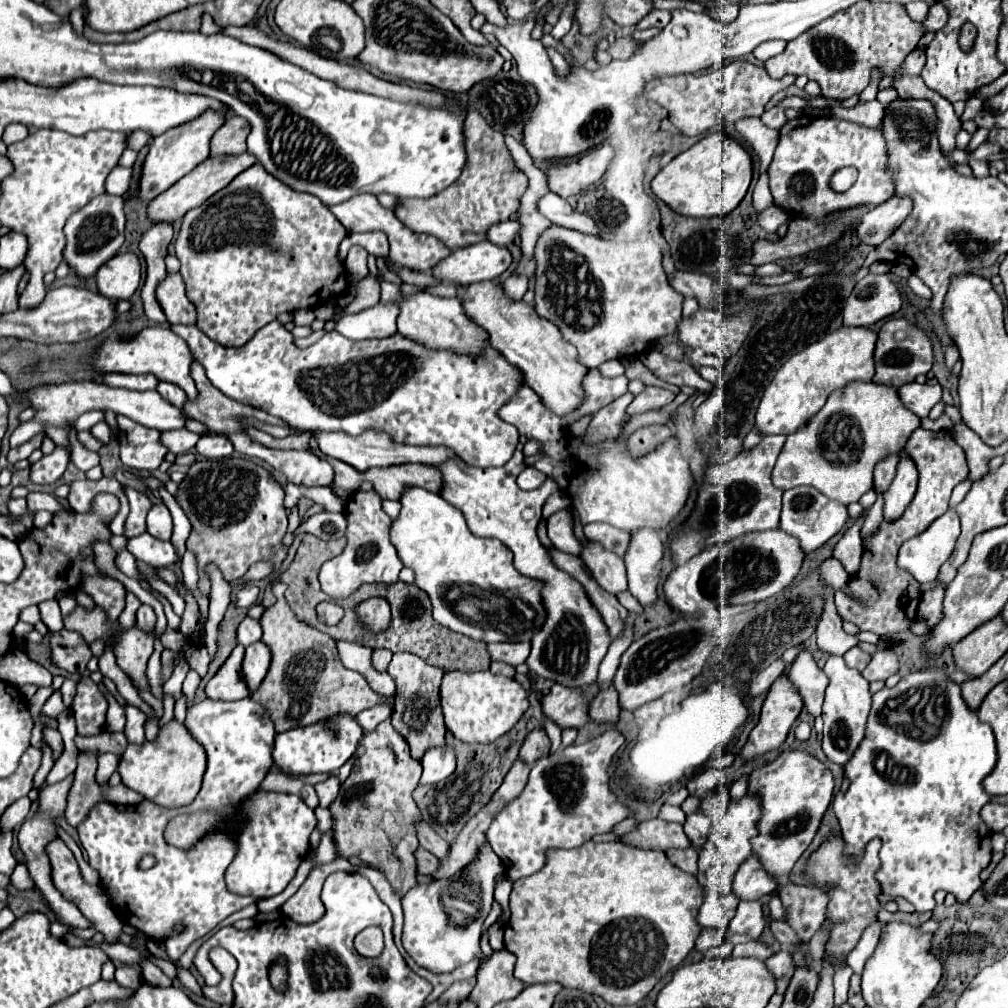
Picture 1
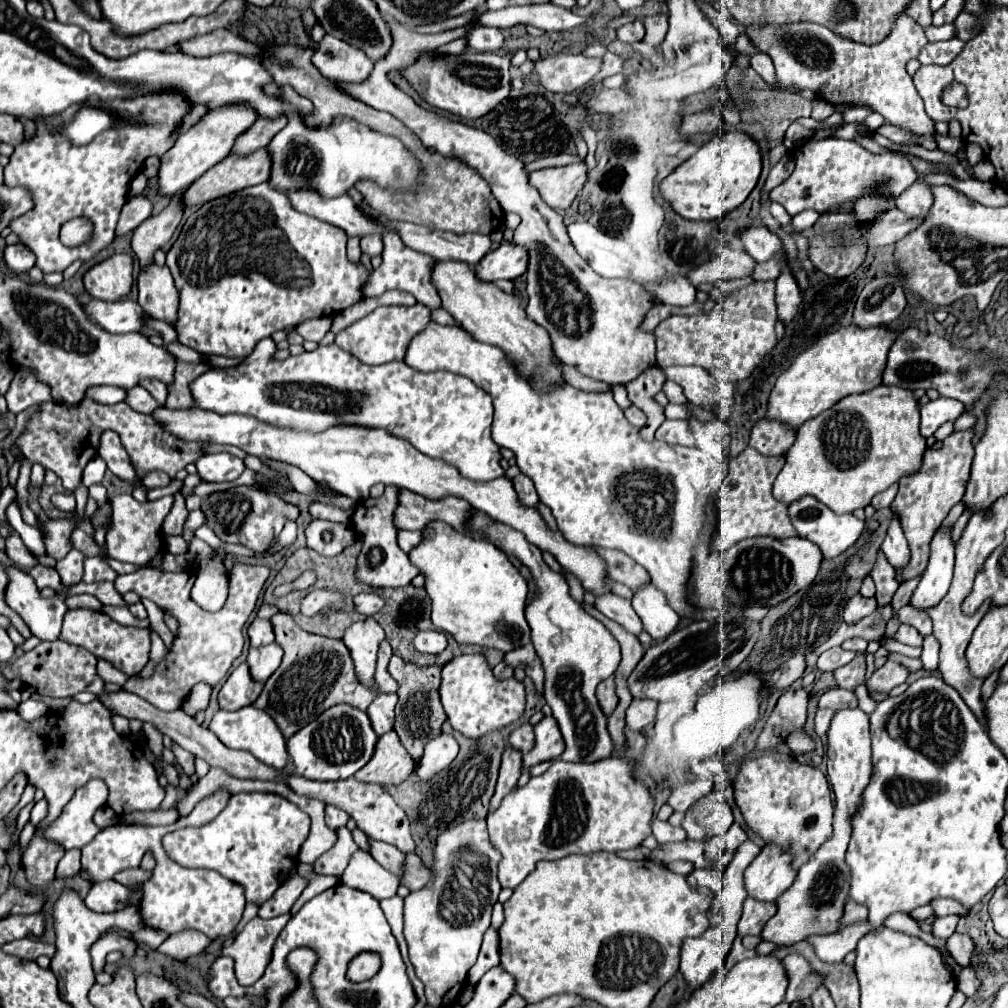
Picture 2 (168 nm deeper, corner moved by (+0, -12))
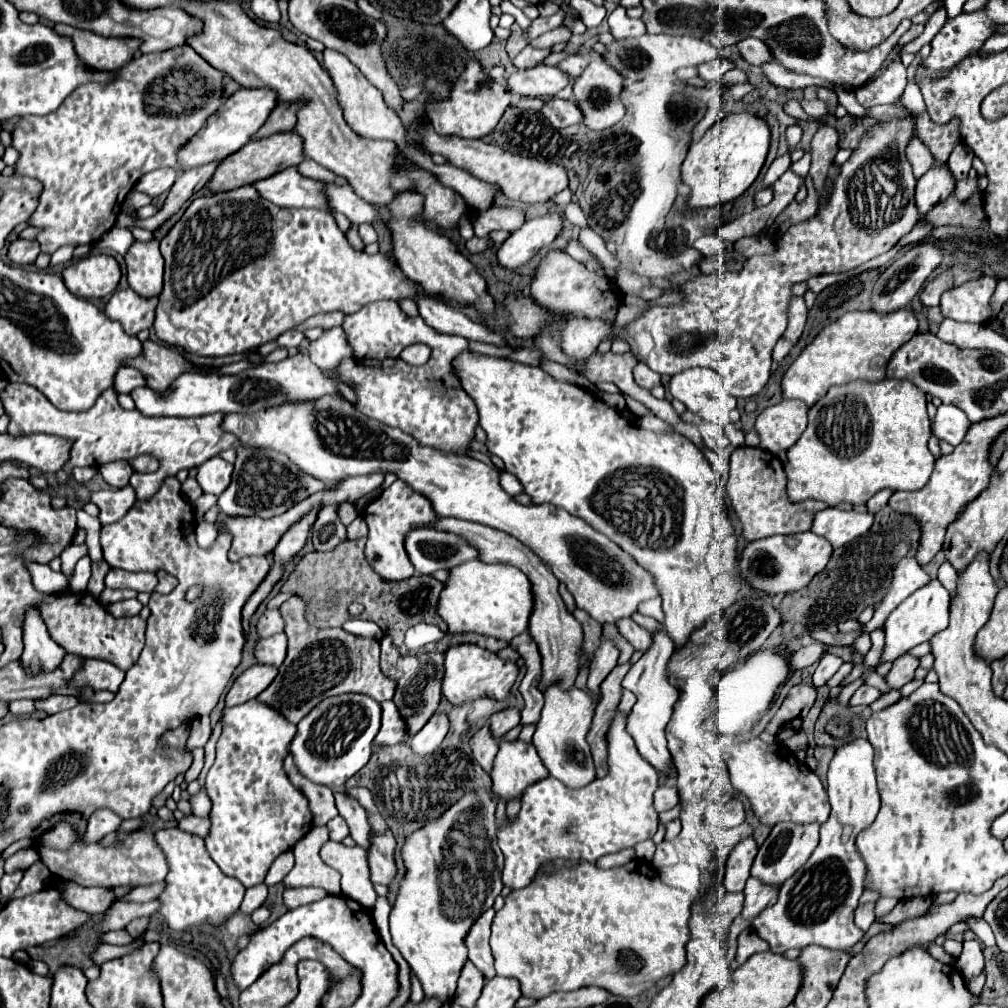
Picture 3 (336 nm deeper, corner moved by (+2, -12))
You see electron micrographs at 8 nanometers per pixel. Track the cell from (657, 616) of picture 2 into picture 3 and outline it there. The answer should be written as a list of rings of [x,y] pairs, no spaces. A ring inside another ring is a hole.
[[[665,628],[653,632],[651,648],[645,652],[645,656],[641,656],[639,662],[633,664],[633,668],[629,670],[629,674],[623,680],[623,686],[637,694],[637,704],[633,706],[631,716],[627,718],[627,732],[633,736],[641,756],[661,772],[665,772],[665,768],[669,766],[669,760],[671,760],[671,754],[667,750],[665,726],[671,718],[673,706],[679,700],[679,690],[675,686],[671,686],[665,678],[665,668],[673,654],[673,648],[675,648],[673,640],[669,640],[669,634],[665,632]]]

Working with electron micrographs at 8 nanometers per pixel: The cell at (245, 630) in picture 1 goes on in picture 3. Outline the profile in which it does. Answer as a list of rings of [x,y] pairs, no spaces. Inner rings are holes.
[[[267,610],[257,622],[257,634],[259,634],[259,638],[269,638],[273,634],[283,632],[283,626],[285,624],[283,624],[279,610]]]

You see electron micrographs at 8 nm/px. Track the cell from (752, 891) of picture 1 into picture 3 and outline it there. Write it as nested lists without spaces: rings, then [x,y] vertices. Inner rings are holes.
[[[781,822],[777,826],[773,826],[771,834],[759,848],[757,858],[751,866],[751,876],[761,880],[763,884],[779,888],[785,880],[789,880],[809,860],[809,856],[813,854],[817,844],[819,844],[819,824],[799,826],[799,824],[791,824],[791,822]]]

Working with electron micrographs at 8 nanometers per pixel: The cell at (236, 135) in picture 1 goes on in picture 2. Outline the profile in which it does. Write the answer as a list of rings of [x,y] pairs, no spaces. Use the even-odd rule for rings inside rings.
[[[279,116],[275,120],[269,120],[269,118],[259,118],[247,132],[243,132],[243,136],[239,136],[239,140],[235,142],[235,148],[233,152],[235,154],[251,154],[253,150],[257,148],[263,148],[267,146],[273,136],[287,126],[287,116]]]

